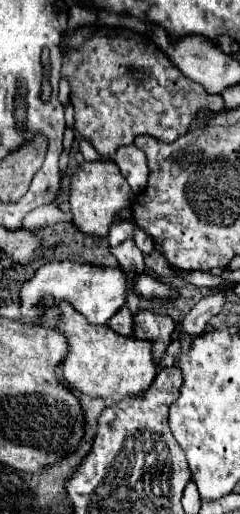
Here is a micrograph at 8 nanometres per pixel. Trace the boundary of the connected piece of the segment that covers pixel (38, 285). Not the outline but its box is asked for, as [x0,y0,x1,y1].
[19,262,127,327]

